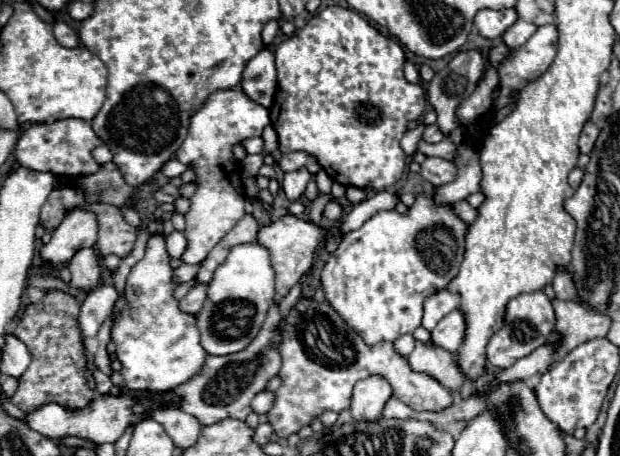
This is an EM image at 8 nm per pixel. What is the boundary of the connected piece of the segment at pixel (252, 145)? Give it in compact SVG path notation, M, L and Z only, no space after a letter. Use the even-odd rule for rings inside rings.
M249 137L249 139L243 139L241 145L243 145L245 151L251 153L251 155L261 153L261 151L263 151L263 137Z

